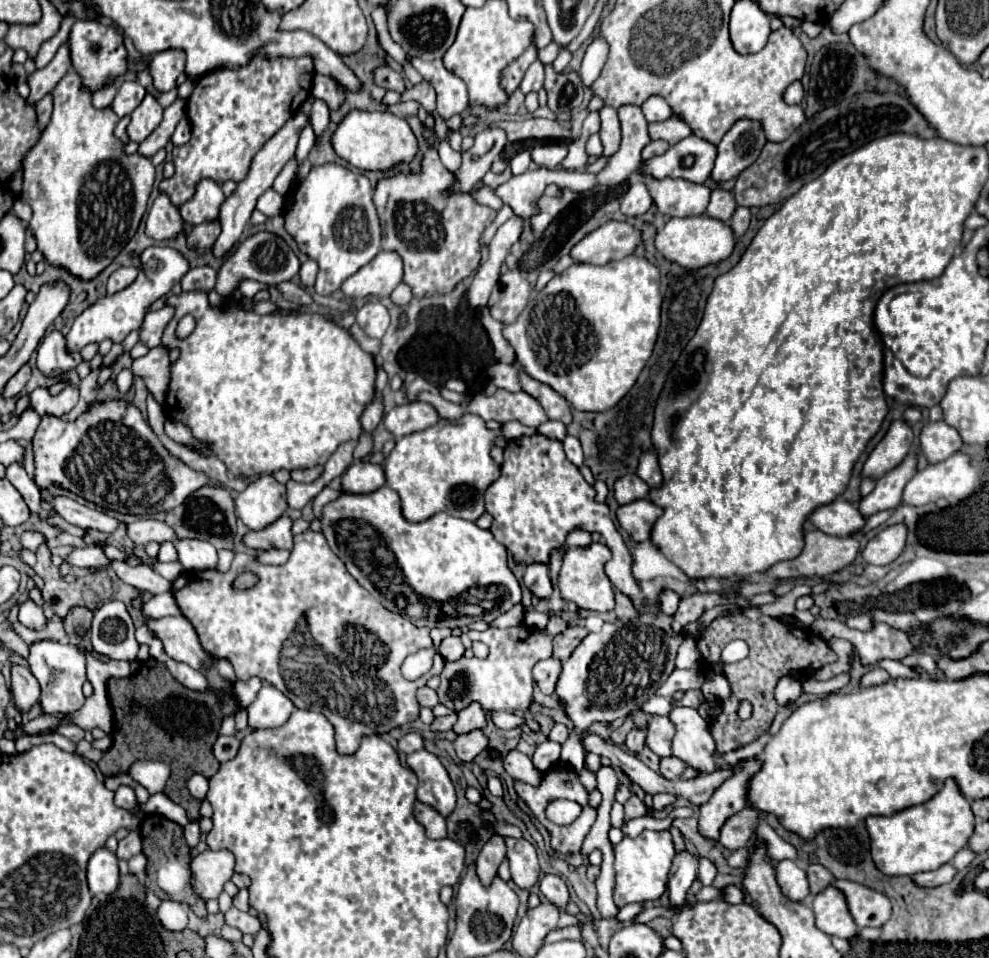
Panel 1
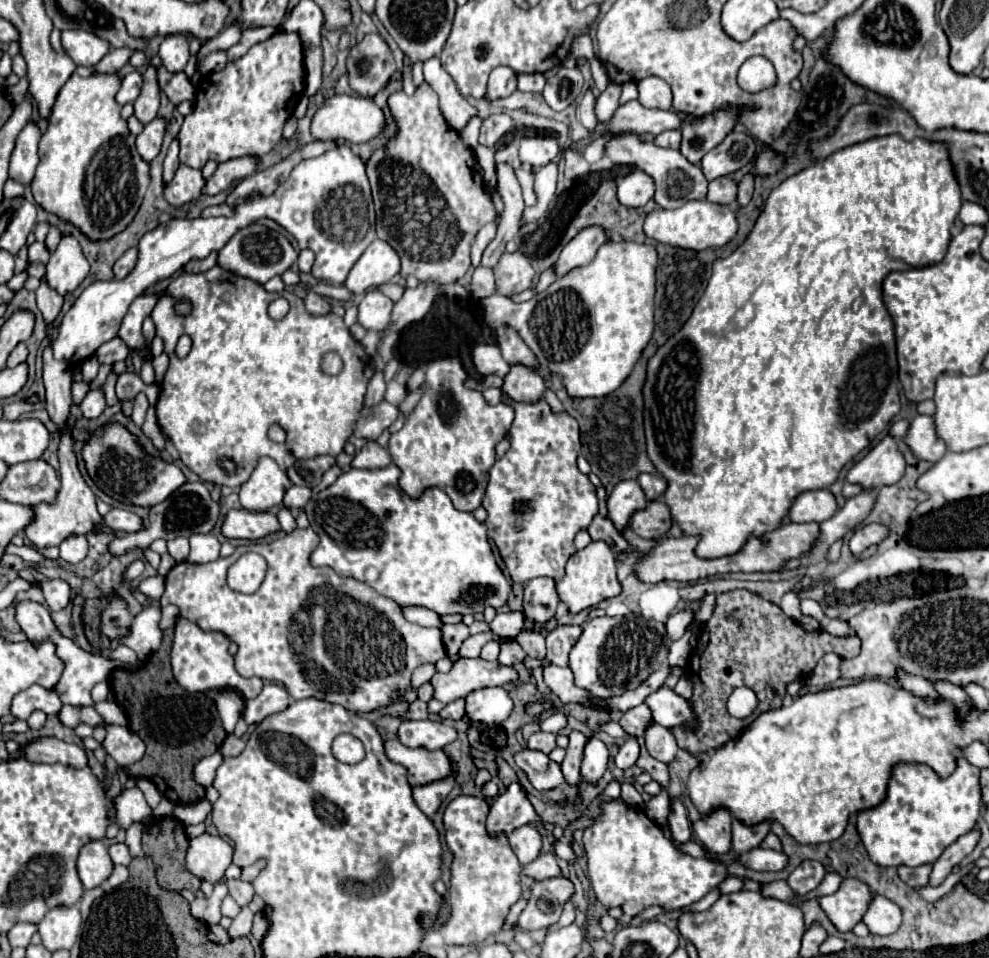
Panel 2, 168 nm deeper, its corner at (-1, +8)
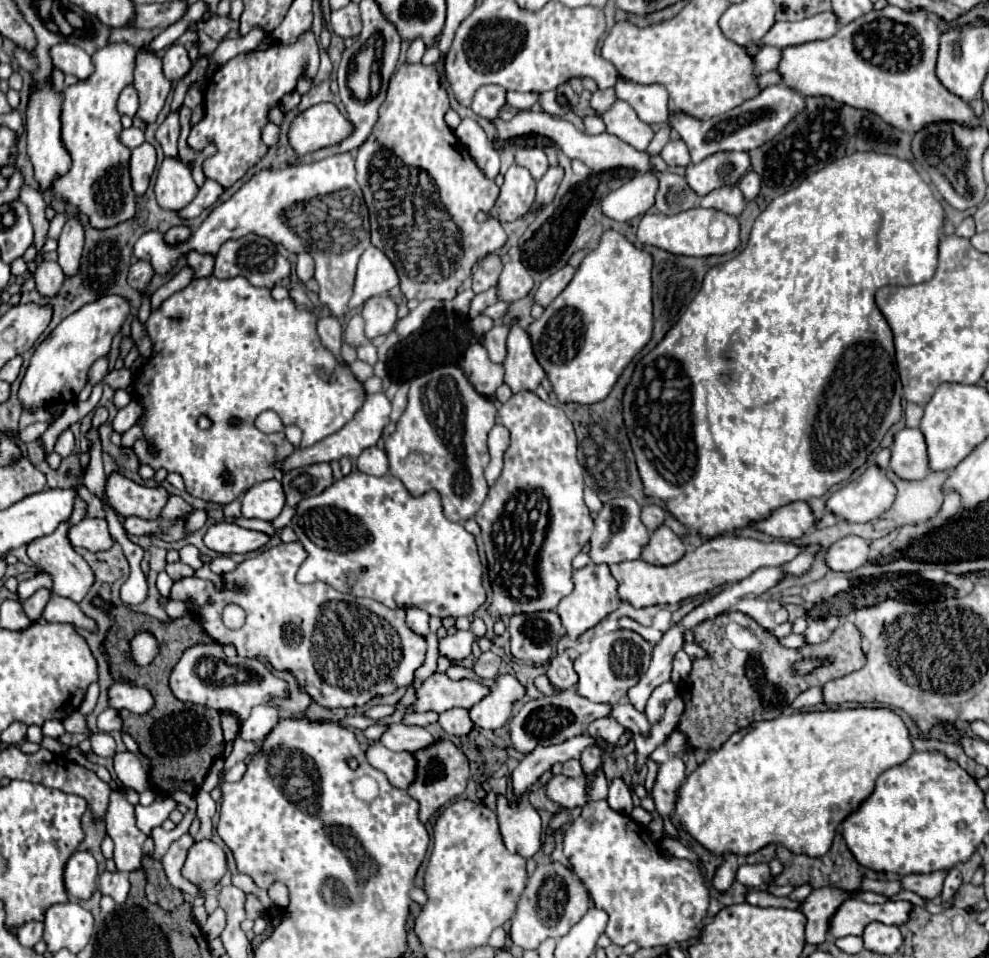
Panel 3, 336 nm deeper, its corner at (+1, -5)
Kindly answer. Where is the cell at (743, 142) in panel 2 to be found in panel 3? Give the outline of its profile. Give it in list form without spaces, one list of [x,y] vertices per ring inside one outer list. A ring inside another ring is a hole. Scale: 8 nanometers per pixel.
[[[721,151],[705,157],[699,163],[689,163],[685,167],[685,181],[699,197],[703,197],[717,187],[735,185],[749,167],[751,161],[747,153]]]

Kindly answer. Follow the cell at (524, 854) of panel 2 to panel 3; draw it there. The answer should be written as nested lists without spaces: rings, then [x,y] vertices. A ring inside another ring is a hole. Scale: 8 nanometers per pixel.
[[[497,795],[497,819],[505,847],[511,853],[519,853],[531,859],[541,847],[541,817],[537,809],[529,803],[527,795],[517,801]]]

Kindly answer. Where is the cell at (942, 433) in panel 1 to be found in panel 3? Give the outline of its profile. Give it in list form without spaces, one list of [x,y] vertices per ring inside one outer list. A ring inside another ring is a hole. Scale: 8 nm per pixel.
[[[901,429],[895,433],[891,445],[891,463],[893,473],[905,481],[923,479],[929,473],[927,465],[927,445],[919,429]]]

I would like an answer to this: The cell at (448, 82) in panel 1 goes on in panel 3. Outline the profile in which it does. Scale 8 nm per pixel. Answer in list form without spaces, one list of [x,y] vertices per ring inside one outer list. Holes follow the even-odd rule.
[[[463,119],[461,125],[455,129],[455,135],[469,149],[477,167],[489,179],[495,179],[495,175],[499,173],[499,153],[487,141],[485,131],[473,119]]]

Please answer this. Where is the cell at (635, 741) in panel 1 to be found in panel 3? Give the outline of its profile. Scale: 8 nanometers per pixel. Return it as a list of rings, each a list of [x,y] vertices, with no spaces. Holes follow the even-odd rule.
[[[613,779],[613,783],[609,785],[609,793],[607,793],[607,803],[613,811],[623,813],[623,815],[631,815],[631,795],[627,785],[621,779]]]

